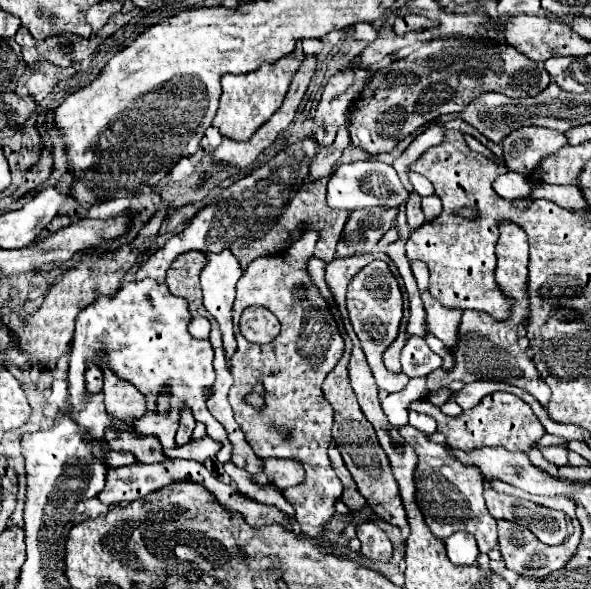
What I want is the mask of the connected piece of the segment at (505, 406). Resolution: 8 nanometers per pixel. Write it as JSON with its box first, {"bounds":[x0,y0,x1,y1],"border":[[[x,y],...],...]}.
{"bounds":[409,392,543,452],"border":[[[497,392],[497,394],[487,394],[475,408],[461,412],[459,416],[447,416],[440,408],[434,406],[429,401],[419,400],[409,405],[409,410],[423,412],[427,416],[433,416],[437,422],[437,430],[445,434],[447,444],[451,448],[481,448],[481,446],[499,446],[505,450],[521,450],[527,452],[543,434],[543,428],[539,420],[535,418],[533,410],[529,404],[525,404],[521,398],[507,394],[507,392]]]}

